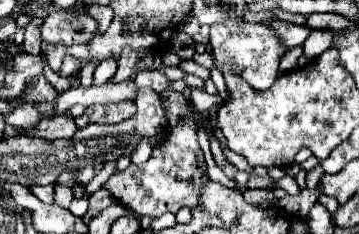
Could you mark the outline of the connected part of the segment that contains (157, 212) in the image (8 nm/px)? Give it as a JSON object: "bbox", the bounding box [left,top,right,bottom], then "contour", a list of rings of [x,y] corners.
{"bbox":[103,90,209,218],"contour":[[[165,90],[159,96],[167,114],[167,134],[163,142],[153,148],[153,154],[145,164],[131,164],[129,168],[115,172],[103,184],[103,188],[109,190],[119,204],[127,206],[137,216],[149,218],[157,218],[165,212],[177,214],[183,206],[195,210],[199,206],[201,188],[205,186],[205,182],[209,182],[205,158],[197,142],[197,122],[189,96],[175,90]]]}

